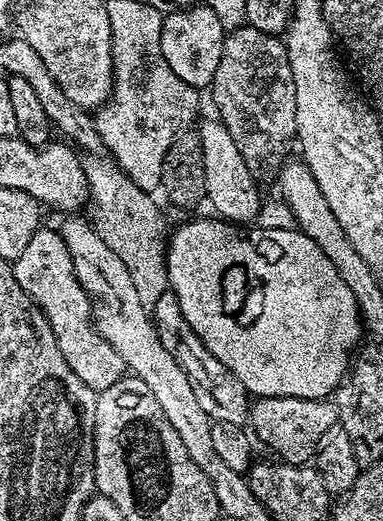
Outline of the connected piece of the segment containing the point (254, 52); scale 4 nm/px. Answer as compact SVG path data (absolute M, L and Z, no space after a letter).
M249 25L231 30L214 74L213 91L222 106L221 118L251 172L277 176L291 158L290 146L295 146L298 137L296 81L292 81L285 42Z

